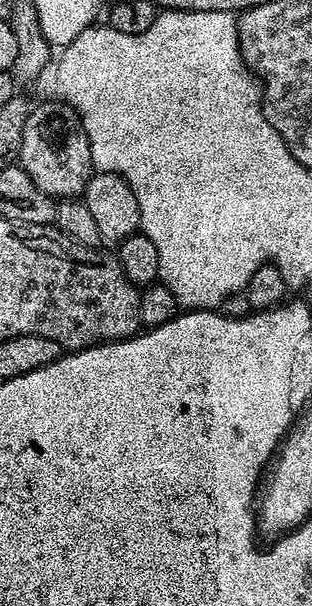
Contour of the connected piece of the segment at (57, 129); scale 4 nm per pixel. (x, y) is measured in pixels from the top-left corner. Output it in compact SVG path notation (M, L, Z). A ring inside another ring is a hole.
M62 101L43 103L40 107L32 106L25 121L17 163L25 169L25 173L29 173L29 177L33 177L33 181L46 195L59 201L82 196L92 177L93 168L89 137L77 112Z

